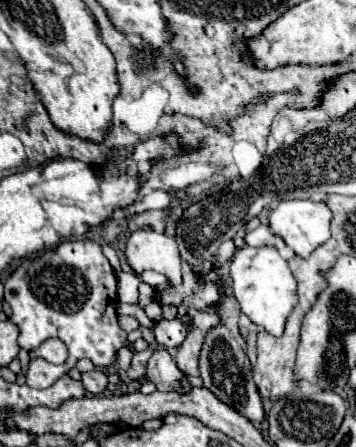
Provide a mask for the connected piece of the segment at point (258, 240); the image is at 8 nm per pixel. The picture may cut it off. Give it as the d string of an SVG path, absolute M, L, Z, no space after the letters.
M264 208L258 218L260 218L260 226L252 232L248 232L244 236L244 244L246 246L252 246L252 248L260 248L260 246L272 246L272 248L282 248L282 240L278 236L274 236L270 230L268 230L268 214L270 210Z

